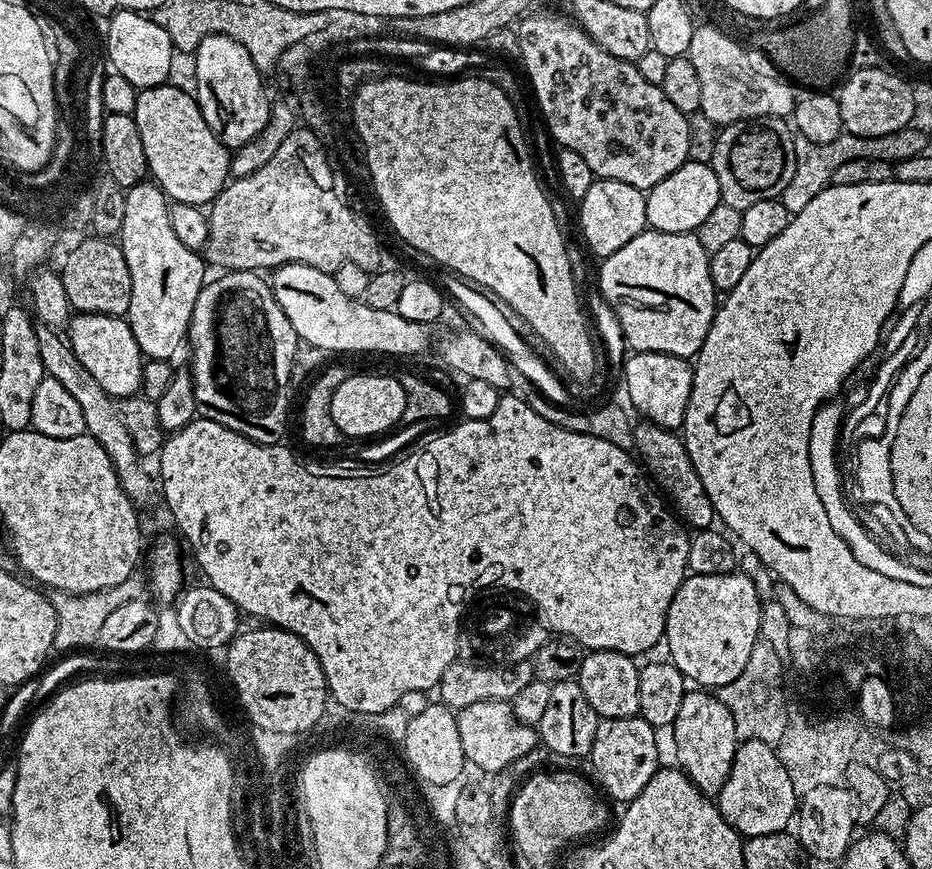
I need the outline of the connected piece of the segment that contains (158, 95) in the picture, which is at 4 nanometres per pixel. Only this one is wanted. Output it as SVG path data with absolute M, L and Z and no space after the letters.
M175 83L139 89L136 98L136 125L142 134L151 179L169 201L197 206L211 205L229 183L229 149L202 118L191 91L175 88Z

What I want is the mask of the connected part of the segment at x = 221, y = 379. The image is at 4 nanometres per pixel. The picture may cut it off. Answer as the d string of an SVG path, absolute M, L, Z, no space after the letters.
M225 271L217 280L209 279L207 283L201 287L198 298L194 302L194 310L192 317L188 323L188 339L187 347L192 347L192 364L190 363L190 371L192 381L194 382L194 398L196 399L197 413L205 420L213 420L222 426L226 426L230 430L234 430L238 434L242 434L246 438L250 438L259 444L279 444L285 438L284 431L288 428L288 388L292 384L292 363L294 362L294 354L296 353L296 345L298 337L294 326L290 326L290 318L286 318L286 314L282 310L282 306L278 306L278 302L272 297L272 289L269 281L264 280L263 275L256 272L230 272Z

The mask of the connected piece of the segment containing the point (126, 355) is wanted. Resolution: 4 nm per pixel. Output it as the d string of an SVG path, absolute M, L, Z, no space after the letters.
M82 312L73 315L66 329L66 339L74 354L90 374L113 398L134 396L141 391L145 357L130 330L127 319L118 316L103 316L102 313Z

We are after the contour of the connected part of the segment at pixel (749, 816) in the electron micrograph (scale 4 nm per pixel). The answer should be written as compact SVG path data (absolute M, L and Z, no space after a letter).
M761 740L743 741L737 747L730 774L718 793L718 807L728 825L744 838L783 832L793 823L797 805L798 795L785 766L776 757L775 747Z

